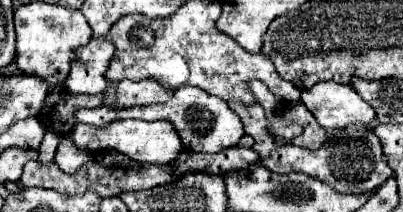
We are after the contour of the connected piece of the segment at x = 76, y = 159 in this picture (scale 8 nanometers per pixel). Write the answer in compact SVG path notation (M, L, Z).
M62 137L60 153L56 153L56 165L64 173L76 173L88 161L94 161L94 153L88 153L88 149L78 149L68 137Z

